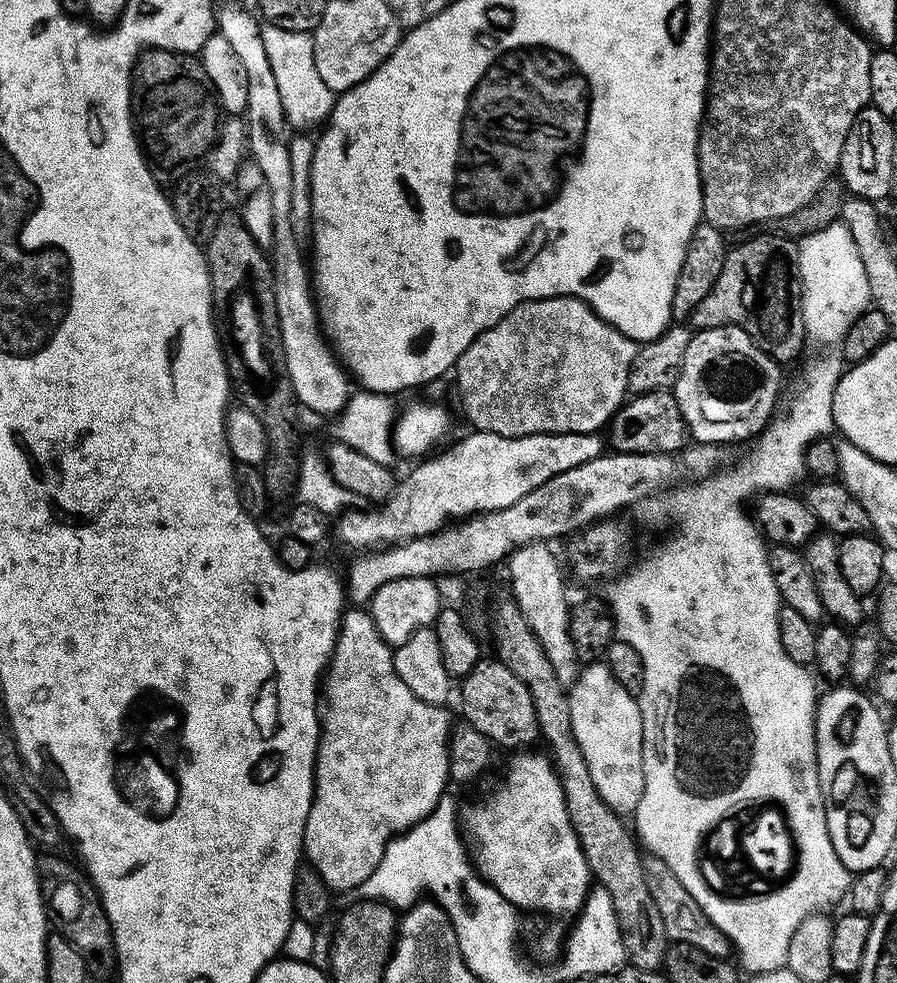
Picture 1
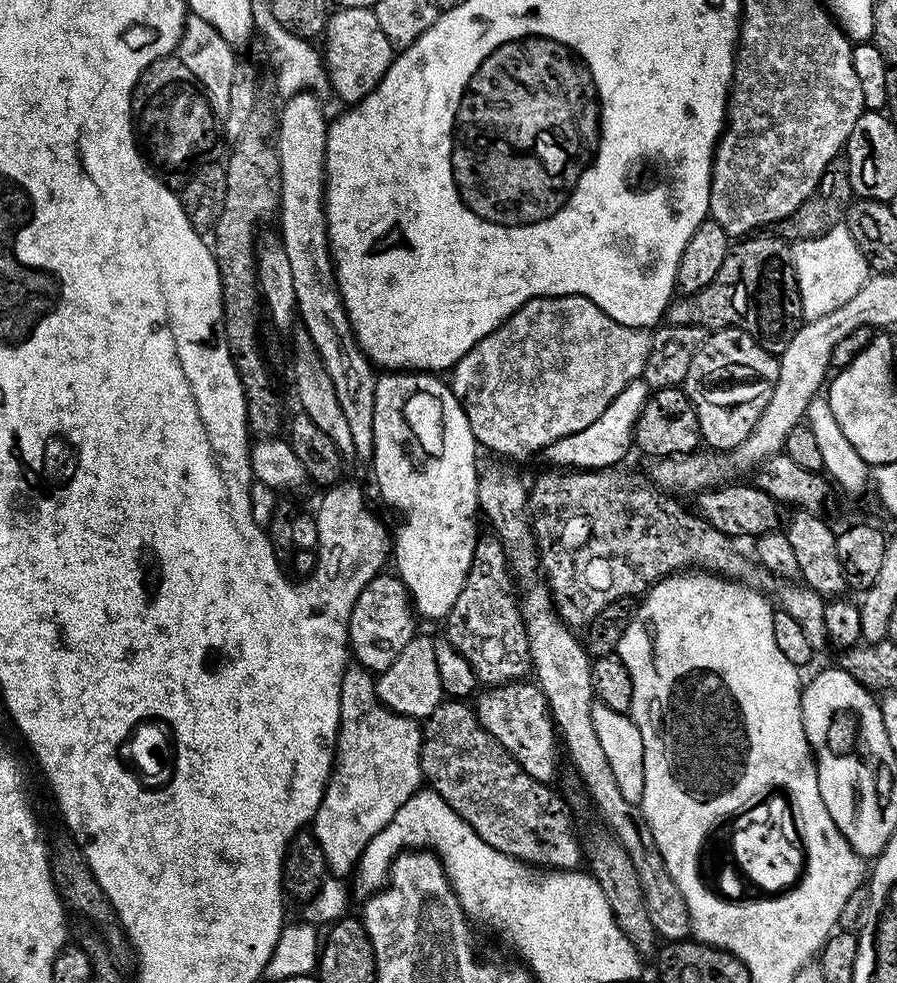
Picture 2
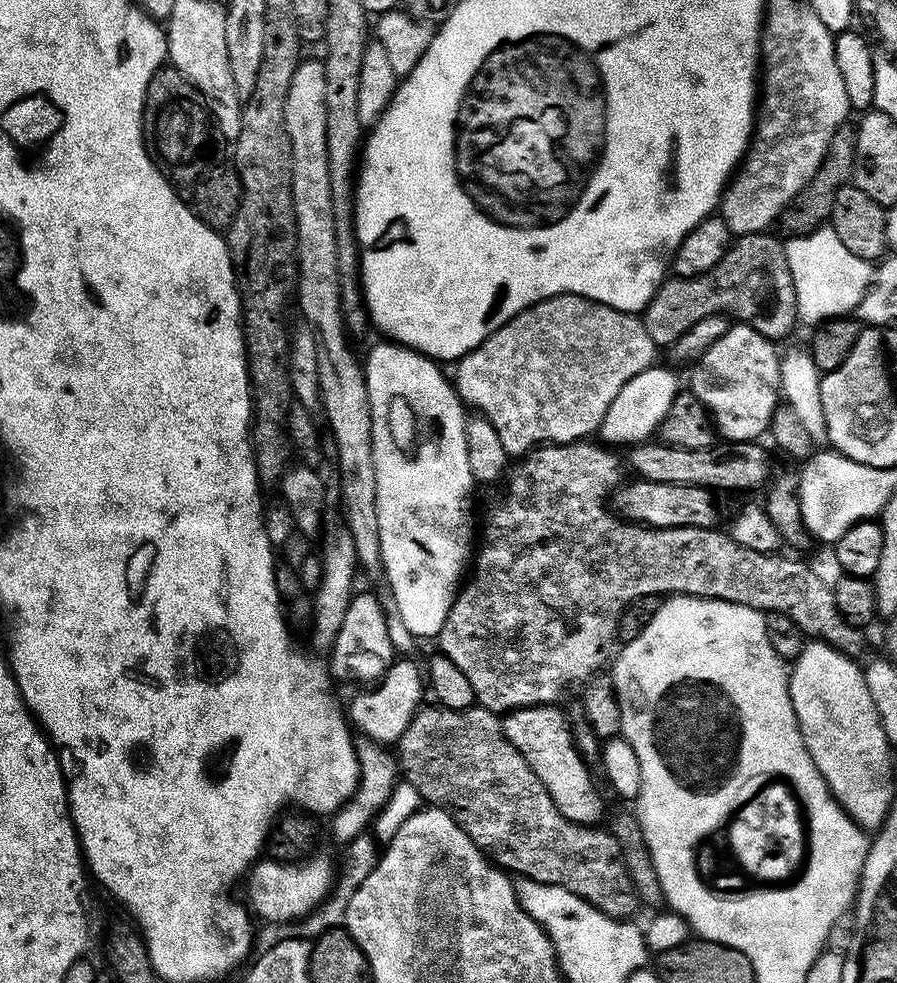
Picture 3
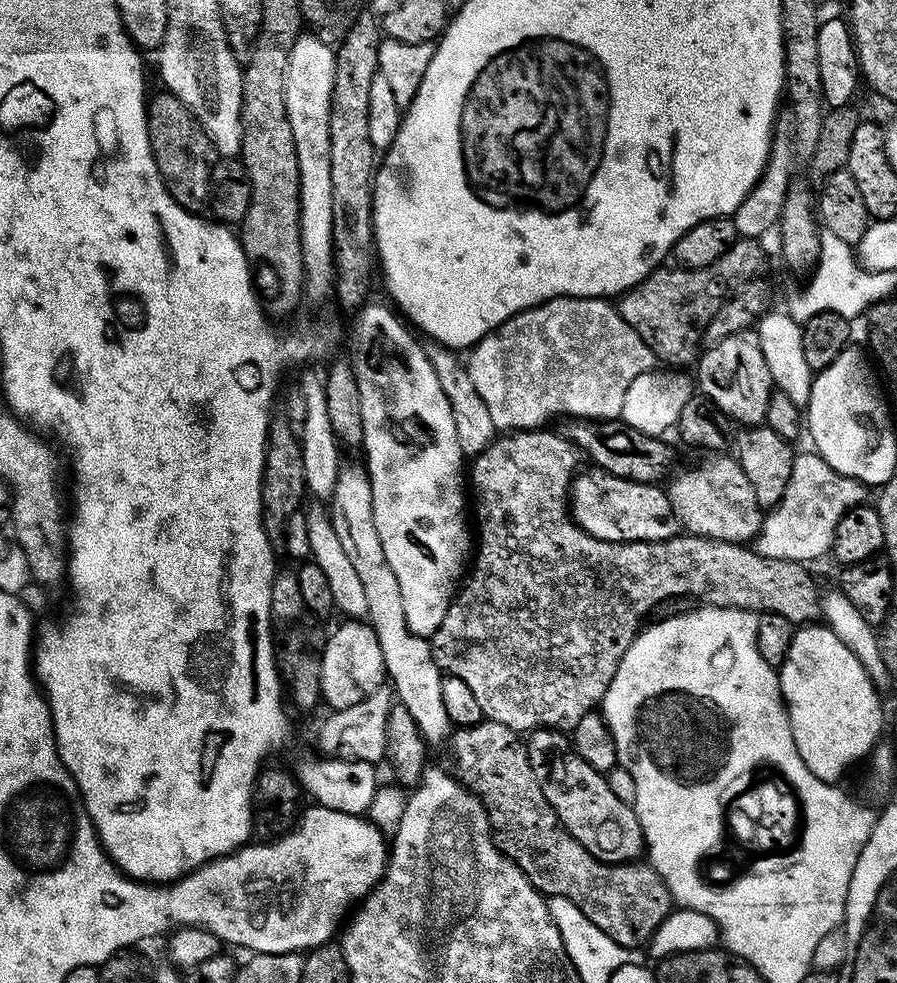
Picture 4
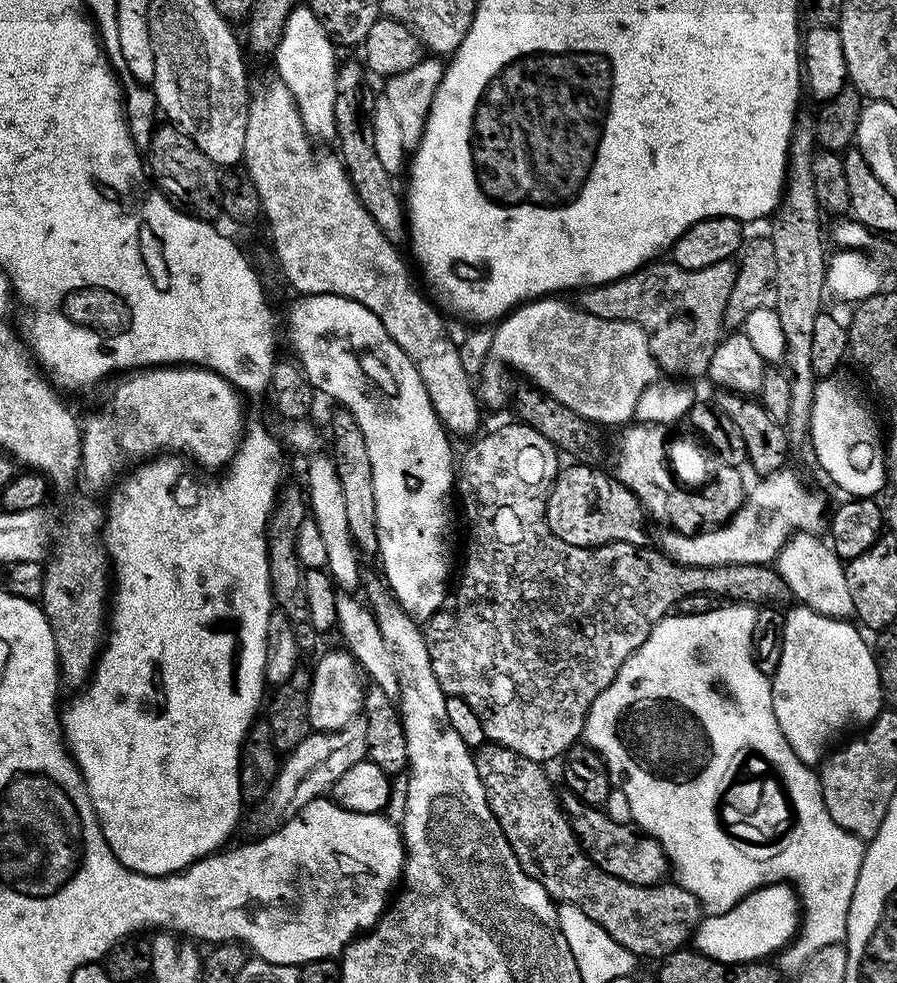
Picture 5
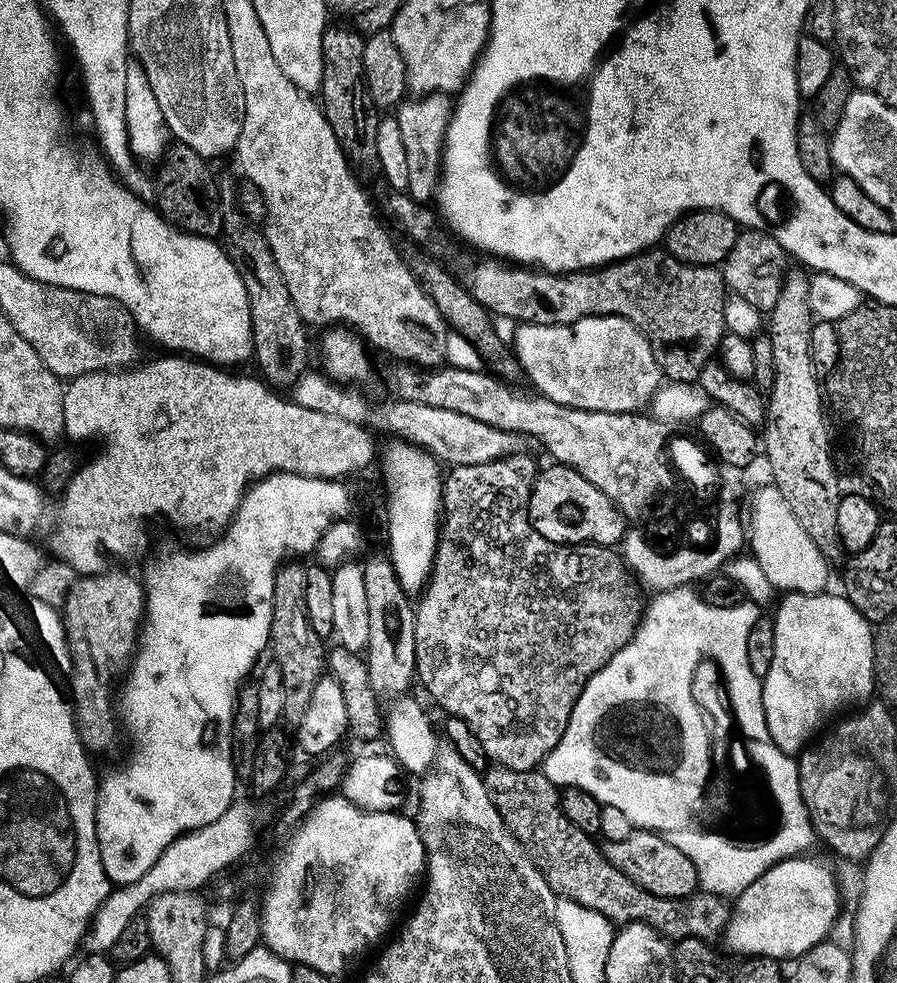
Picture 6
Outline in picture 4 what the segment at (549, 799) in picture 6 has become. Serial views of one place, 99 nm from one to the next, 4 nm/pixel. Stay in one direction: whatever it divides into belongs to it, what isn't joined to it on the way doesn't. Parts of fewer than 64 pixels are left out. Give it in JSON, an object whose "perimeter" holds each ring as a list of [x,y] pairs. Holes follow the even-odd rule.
{"perimeter":[[[487,718],[480,723],[470,726],[469,728],[456,728],[451,733],[452,740],[452,756],[456,759],[456,768],[454,767],[454,775],[468,791],[473,792],[480,800],[482,806],[488,815],[488,821],[492,827],[492,838],[496,841],[496,845],[500,848],[500,853],[506,858],[510,858],[522,870],[522,874],[534,887],[545,897],[561,896],[570,902],[574,902],[574,906],[578,906],[578,910],[582,910],[582,914],[586,914],[586,918],[590,918],[590,922],[594,922],[594,926],[598,926],[598,930],[602,930],[610,938],[614,938],[614,942],[618,942],[623,948],[635,950],[639,944],[647,945],[652,939],[654,930],[658,930],[658,926],[662,926],[662,922],[674,911],[674,901],[670,890],[666,886],[666,882],[652,869],[651,864],[647,862],[633,862],[630,864],[603,864],[598,858],[594,858],[594,854],[590,854],[590,850],[586,850],[579,844],[570,833],[562,826],[562,822],[554,814],[554,810],[550,806],[550,802],[546,802],[546,794],[542,794],[542,786],[538,786],[538,778],[534,778],[534,770],[530,766],[530,758],[528,757],[528,749],[525,741],[514,730],[510,730],[510,726],[502,726],[502,722],[494,722]]]}

